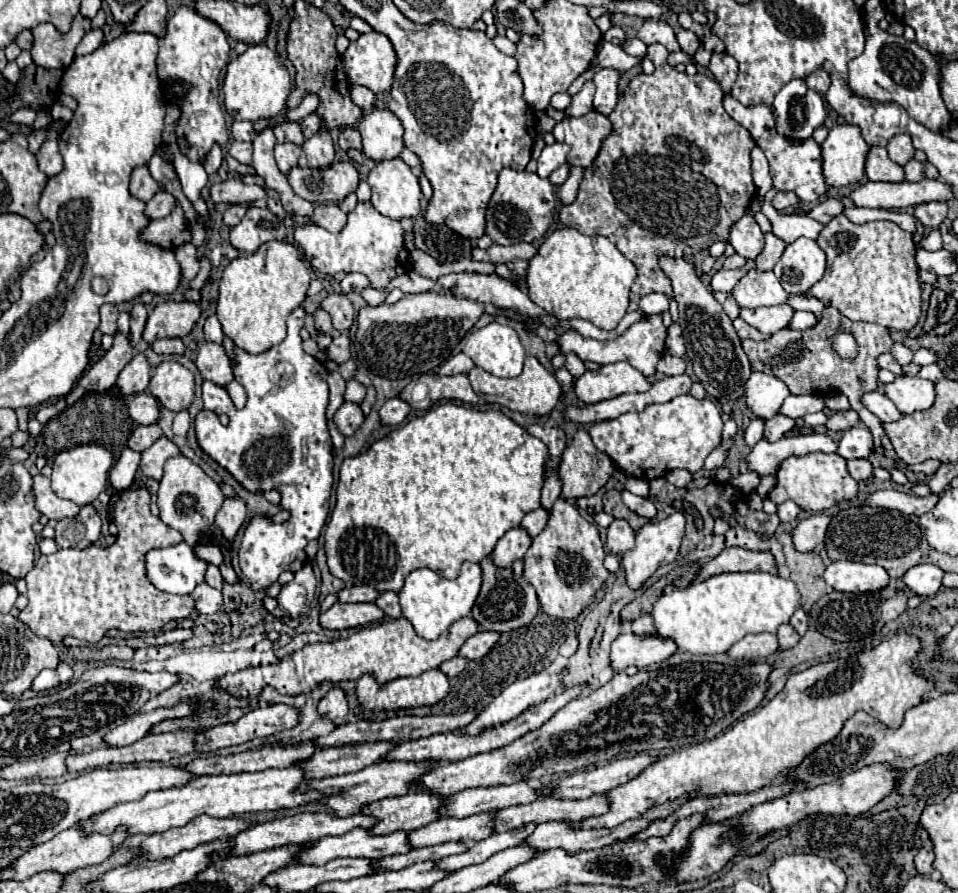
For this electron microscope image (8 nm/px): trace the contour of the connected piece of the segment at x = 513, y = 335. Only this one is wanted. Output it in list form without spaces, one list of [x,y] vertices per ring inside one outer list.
[[[499,322],[475,330],[463,352],[475,362],[475,366],[499,378],[515,378],[523,370],[525,348],[521,346],[517,332]]]

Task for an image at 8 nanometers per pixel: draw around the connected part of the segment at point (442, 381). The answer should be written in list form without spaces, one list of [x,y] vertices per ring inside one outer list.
[[[423,374],[419,378],[419,382],[429,386],[429,394],[427,394],[425,400],[421,400],[421,402],[413,402],[411,400],[413,384],[407,384],[399,392],[399,398],[405,400],[413,410],[429,410],[439,400],[461,400],[465,404],[477,404],[477,400],[479,400],[479,396],[473,392],[473,388],[469,384],[469,378],[465,374],[457,374],[457,376]]]

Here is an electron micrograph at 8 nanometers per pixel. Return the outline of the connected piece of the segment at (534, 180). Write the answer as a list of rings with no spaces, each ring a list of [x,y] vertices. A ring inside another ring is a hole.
[[[503,168],[499,172],[499,184],[487,204],[487,224],[485,234],[493,240],[493,244],[519,244],[519,242],[535,242],[543,238],[549,224],[553,222],[555,208],[555,186],[549,178],[539,178],[527,170],[515,172],[513,168]]]

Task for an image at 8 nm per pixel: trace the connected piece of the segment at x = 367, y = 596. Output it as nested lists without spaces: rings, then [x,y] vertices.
[[[351,586],[337,592],[337,602],[373,602],[377,596],[379,592],[369,586]]]

